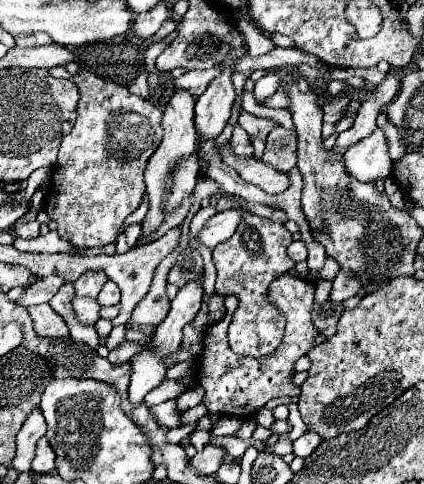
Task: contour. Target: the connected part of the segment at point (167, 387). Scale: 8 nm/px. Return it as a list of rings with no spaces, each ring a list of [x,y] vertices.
[[[162,381],[162,385],[160,387],[156,387],[156,389],[152,389],[148,395],[146,395],[146,399],[144,399],[144,403],[146,405],[158,405],[158,403],[164,403],[164,401],[168,401],[168,399],[174,399],[176,395],[178,395],[178,389],[180,389],[180,393],[184,391],[184,385],[180,383],[180,387],[178,387],[178,383],[176,381]]]

